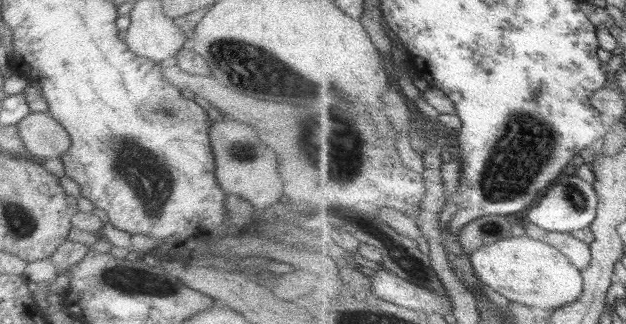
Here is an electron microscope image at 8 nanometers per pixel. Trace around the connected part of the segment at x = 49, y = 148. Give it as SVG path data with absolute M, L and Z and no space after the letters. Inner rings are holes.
M31 111L16 126L24 146L33 158L60 158L72 145L64 126L46 112Z

